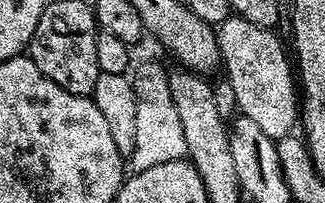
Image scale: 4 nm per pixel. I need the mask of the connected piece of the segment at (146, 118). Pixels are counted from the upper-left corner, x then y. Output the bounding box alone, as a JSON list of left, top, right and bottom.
[130,34,185,173]

